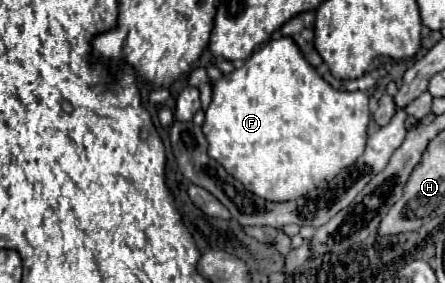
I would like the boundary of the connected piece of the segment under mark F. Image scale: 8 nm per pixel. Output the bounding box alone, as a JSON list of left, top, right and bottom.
[203,36,369,202]

